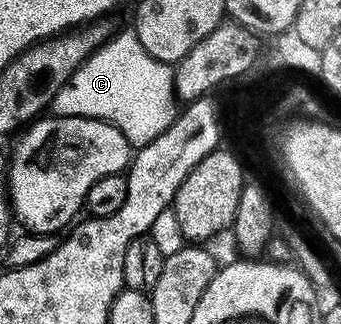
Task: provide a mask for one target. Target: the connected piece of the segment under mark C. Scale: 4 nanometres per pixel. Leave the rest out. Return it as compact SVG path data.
M134 30L113 35L74 71L52 98L51 113L60 118L102 119L119 128L134 148L161 135L178 113L174 72L146 53Z

